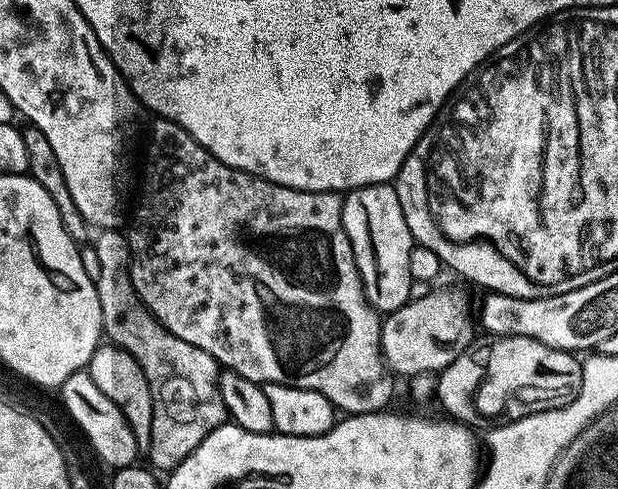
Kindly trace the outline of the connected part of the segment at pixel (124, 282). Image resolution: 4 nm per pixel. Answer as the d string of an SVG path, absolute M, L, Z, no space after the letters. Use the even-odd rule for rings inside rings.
M116 228L99 230L96 235L93 245L101 273L95 287L97 300L101 300L103 333L141 364L141 372L145 372L145 380L149 380L149 392L153 392L153 432L147 454L156 471L170 472L213 432L213 428L228 421L219 391L221 367L209 352L181 340L181 336L173 336L173 332L166 330L148 312L131 283L131 253L126 233Z

